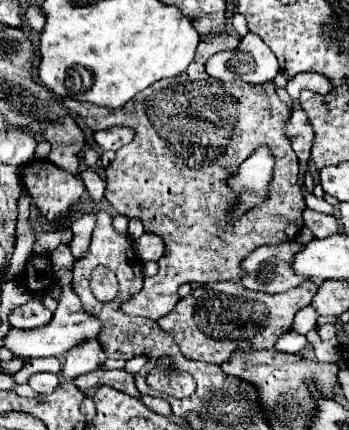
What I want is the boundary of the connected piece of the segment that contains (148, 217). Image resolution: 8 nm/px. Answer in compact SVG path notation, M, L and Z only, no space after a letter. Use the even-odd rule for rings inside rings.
M227 32L203 36L195 62L183 74L151 84L121 106L121 110L105 110L71 98L63 100L91 130L111 126L129 126L135 130L135 140L117 150L117 158L105 168L105 198L119 214L139 218L145 230L159 234L165 242L165 254L157 262L157 276L145 278L141 292L121 306L129 316L159 320L169 314L177 304L177 288L185 282L239 280L243 276L241 262L255 248L291 242L303 228L301 212L305 210L305 198L297 184L299 162L283 132L285 120L291 114L279 100L273 82L247 84L235 80L223 84L205 74L209 56L221 50L233 50L237 44L239 38ZM259 146L269 146L277 160L269 194L261 206L249 208L241 220L229 218L229 210L239 202L239 194L227 184L227 178Z

